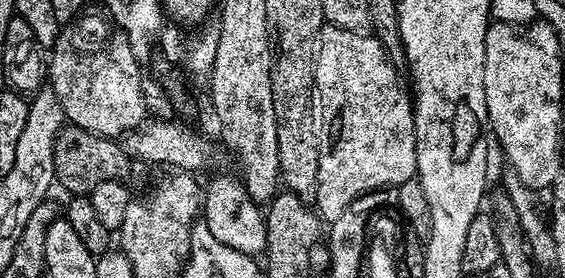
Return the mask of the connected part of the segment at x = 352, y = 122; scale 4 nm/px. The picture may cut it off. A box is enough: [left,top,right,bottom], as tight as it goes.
[314,23,416,222]

